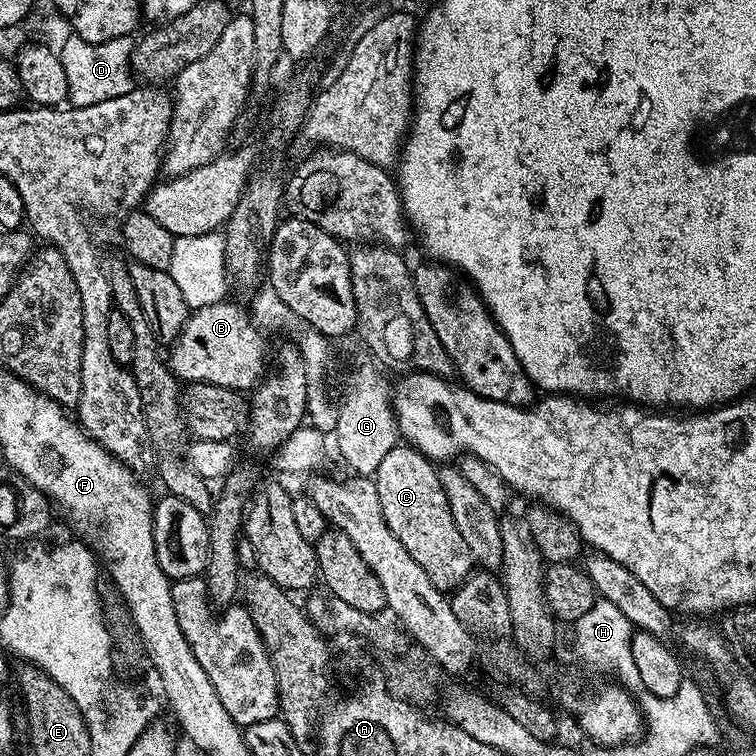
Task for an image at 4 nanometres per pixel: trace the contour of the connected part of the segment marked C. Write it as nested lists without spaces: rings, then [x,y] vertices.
[[[397,442],[394,450],[382,458],[375,474],[378,502],[382,502],[382,514],[386,518],[386,526],[394,530],[398,542],[410,550],[410,558],[430,574],[430,582],[442,590],[455,590],[464,583],[468,573],[473,571],[474,561],[462,534],[458,534],[458,526],[454,524],[454,514],[450,510],[450,502],[446,498],[446,490],[442,490],[440,473],[437,465],[418,449],[407,442]]]

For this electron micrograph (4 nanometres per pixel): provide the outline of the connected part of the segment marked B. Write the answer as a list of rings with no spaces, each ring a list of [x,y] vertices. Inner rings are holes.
[[[221,302],[214,306],[195,309],[184,324],[180,336],[171,345],[172,353],[166,356],[168,367],[180,382],[194,384],[213,384],[223,388],[237,390],[255,389],[265,375],[264,368],[264,340],[260,337],[261,329],[254,323],[253,317],[236,304]]]

